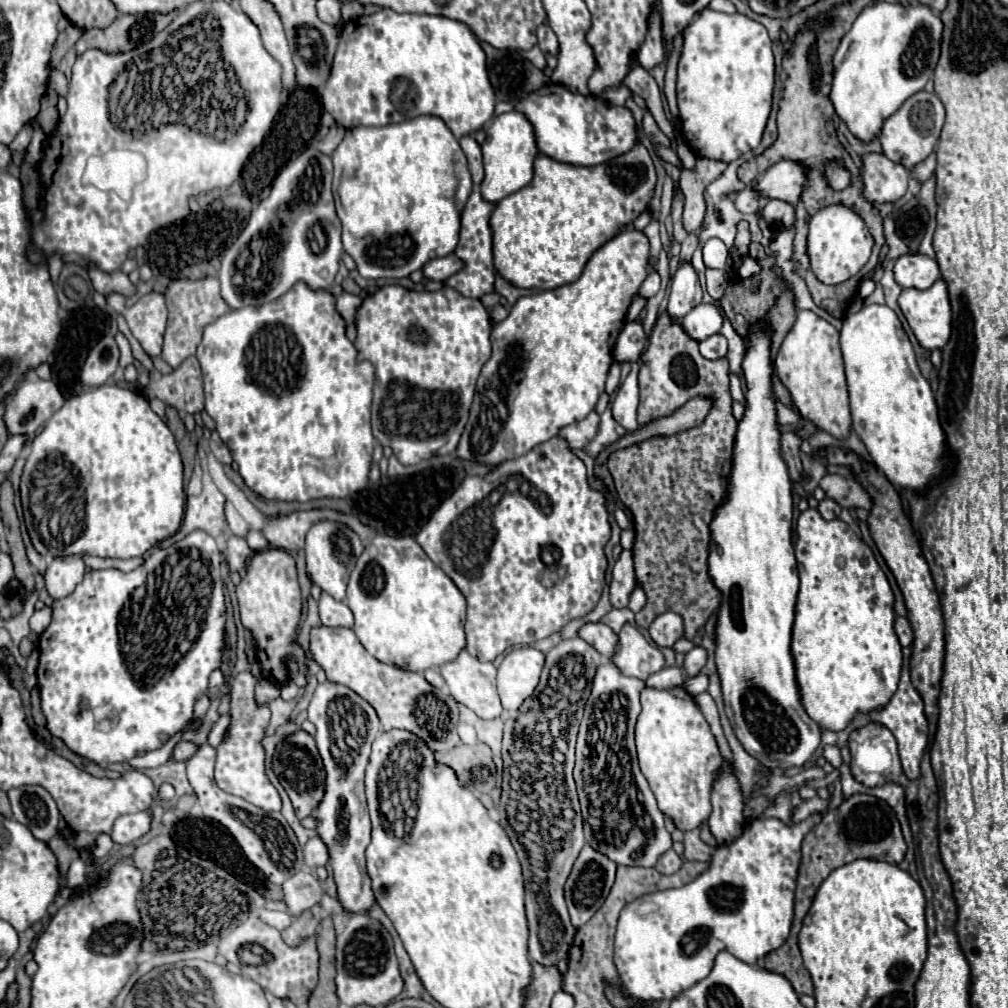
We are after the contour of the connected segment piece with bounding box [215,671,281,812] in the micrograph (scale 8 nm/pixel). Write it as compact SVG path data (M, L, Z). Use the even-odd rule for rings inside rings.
M250 671L241 672L231 680L231 688L229 688L231 722L227 728L227 736L217 746L215 782L221 790L233 796L239 796L263 810L279 812L281 796L265 774L265 750L261 744L261 740L265 738L267 726L269 726L269 720L271 720L271 710L267 704L257 704L255 686L257 686L257 678Z

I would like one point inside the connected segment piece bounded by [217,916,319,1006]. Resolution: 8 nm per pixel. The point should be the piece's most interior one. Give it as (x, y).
(290, 972)

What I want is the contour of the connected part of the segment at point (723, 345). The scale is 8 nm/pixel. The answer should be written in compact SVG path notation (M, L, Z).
M721 334L709 336L709 340L699 342L699 346L701 346L701 354L709 360L717 360L727 354L727 340Z

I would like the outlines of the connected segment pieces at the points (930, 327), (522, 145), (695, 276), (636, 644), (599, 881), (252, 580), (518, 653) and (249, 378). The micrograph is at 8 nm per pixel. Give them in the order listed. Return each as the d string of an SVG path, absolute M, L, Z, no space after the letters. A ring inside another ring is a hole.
M941 278L929 290L903 290L899 306L925 350L941 350L947 344L951 336L951 306Z
M511 110L493 118L493 122L485 128L483 142L483 166L485 180L481 182L481 194L485 200L497 204L501 198L517 192L521 186L527 186L533 180L533 164L539 154L533 124L519 110Z
M681 262L681 266L675 272L671 296L669 296L669 314L681 322L683 316L699 306L699 300L703 296L703 288L699 284L699 272L693 268L691 262Z
M625 624L619 632L619 650L613 656L613 662L625 676L635 676L647 680L647 676L663 670L665 658L661 650L649 644L639 628Z
M585 846L581 850L581 854L575 860L573 870L565 882L565 900L567 900L567 908L569 908L571 922L575 928L583 926L605 902L605 898L615 882L615 868L617 866L613 862L609 862L609 858L605 858L603 854L597 854L597 850L593 850L591 846Z
M269 548L255 552L247 564L247 574L237 586L239 618L247 632L251 632L261 676L271 684L287 684L291 680L289 662L295 660L301 674L307 674L307 654L297 640L301 624L301 588L297 582L295 560L289 552Z
M533 646L511 650L497 668L497 690L505 710L517 710L537 688L545 654Z
M295 284L285 296L277 302L269 302L265 306L245 306L223 314L213 324L209 324L203 332L203 340L197 348L197 360L203 372L203 388L205 395L204 410L215 420L217 432L221 440L233 452L233 460L239 466L239 474L243 476L245 484L267 500L297 500L307 502L319 498L346 498L363 490L369 484L369 470L373 464L373 446L375 438L371 434L369 424L369 410L371 410L371 396L373 396L373 382L375 370L371 362L359 362L355 346L345 336L345 322L335 312L335 298L327 290L309 290L305 284Z

